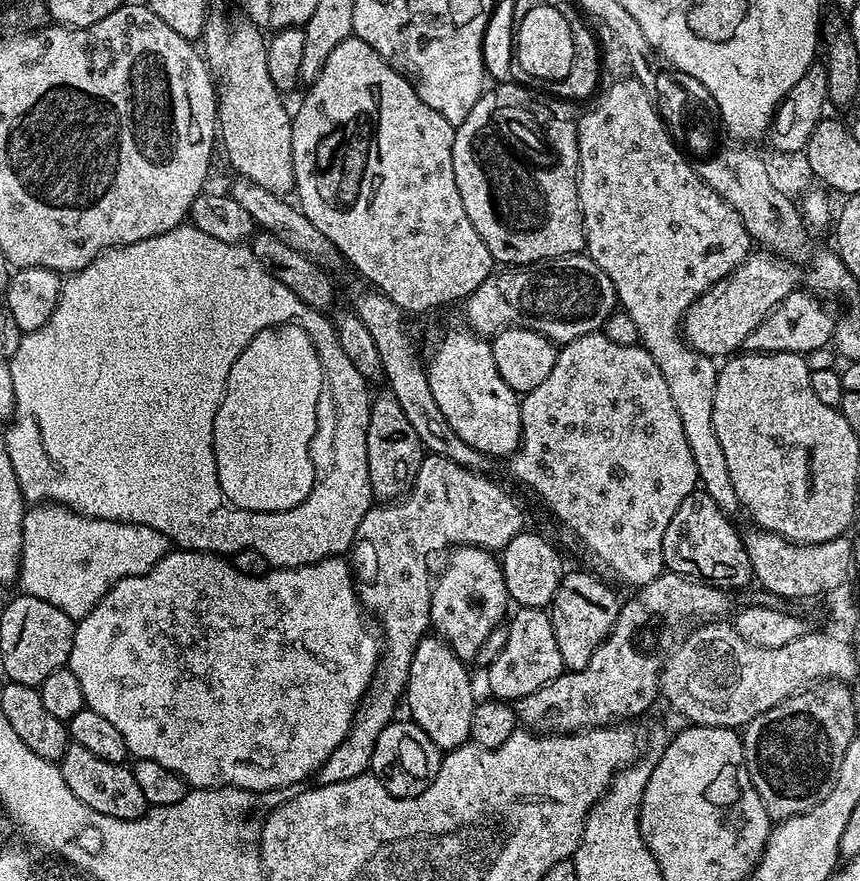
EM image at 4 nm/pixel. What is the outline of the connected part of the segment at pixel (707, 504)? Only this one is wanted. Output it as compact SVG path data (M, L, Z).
M703 490L691 492L682 498L682 506L674 510L670 526L666 526L666 538L662 538L664 567L669 572L711 582L717 588L733 590L744 588L753 579L750 558L746 554L744 537L731 524L729 513L724 512Z

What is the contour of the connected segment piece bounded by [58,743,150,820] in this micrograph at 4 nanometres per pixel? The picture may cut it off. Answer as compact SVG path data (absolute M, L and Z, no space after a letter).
M69 743L66 754L58 763L62 778L66 778L66 786L74 790L74 798L90 806L90 810L98 810L98 814L123 820L136 820L148 811L150 805L142 795L138 778L134 778L132 769L127 763L106 762L106 758L98 758L98 754L86 750L86 746L73 743Z

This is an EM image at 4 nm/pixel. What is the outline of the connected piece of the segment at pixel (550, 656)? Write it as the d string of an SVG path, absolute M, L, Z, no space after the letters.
M517 607L511 613L506 627L508 637L506 646L502 646L502 654L494 658L494 662L486 669L488 688L498 700L514 702L526 694L534 694L546 682L558 678L565 671L562 653L558 650L558 642L554 638L554 626L551 615L543 608Z

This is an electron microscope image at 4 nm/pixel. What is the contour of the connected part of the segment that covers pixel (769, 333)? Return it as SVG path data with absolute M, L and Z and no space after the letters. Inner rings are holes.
M807 291L791 292L746 338L745 352L799 352L805 354L833 343L837 317L828 313L821 297Z

